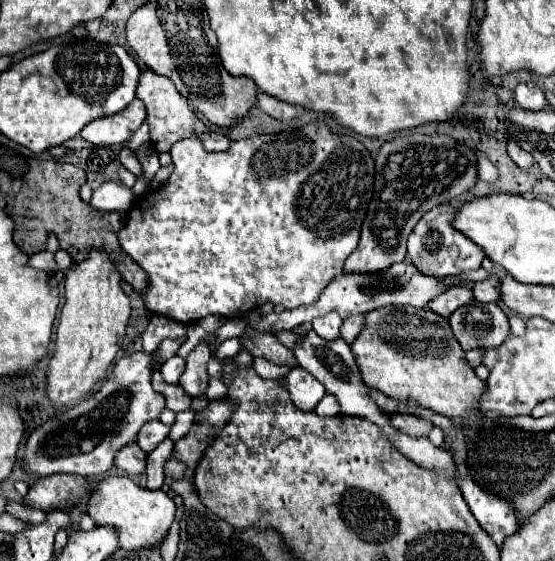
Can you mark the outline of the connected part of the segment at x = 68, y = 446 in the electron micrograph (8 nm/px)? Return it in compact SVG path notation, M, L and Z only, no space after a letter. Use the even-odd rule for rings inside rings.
M134 352L116 362L110 378L88 400L68 412L38 426L26 444L24 470L28 474L104 474L114 464L114 454L120 446L136 440L144 422L156 420L166 406L166 398L150 384L150 356Z

